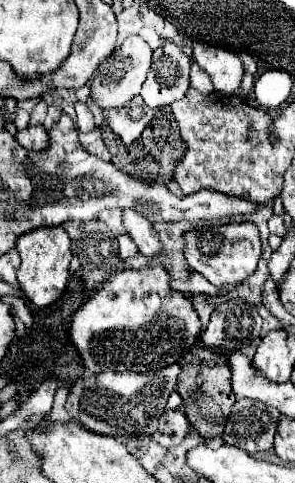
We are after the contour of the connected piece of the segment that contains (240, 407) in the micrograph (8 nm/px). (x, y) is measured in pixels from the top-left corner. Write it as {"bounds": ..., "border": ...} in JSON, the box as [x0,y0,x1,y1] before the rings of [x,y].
{"bounds":[223,397,279,455],"border":[[[239,397],[231,407],[229,421],[225,423],[223,443],[241,447],[249,455],[269,451],[277,431],[279,415],[257,415],[257,401]]]}

